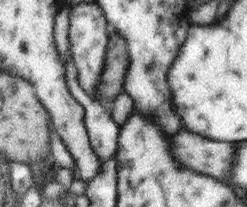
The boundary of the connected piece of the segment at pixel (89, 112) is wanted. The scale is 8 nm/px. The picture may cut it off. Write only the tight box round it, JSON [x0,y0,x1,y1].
[67,50,120,162]

